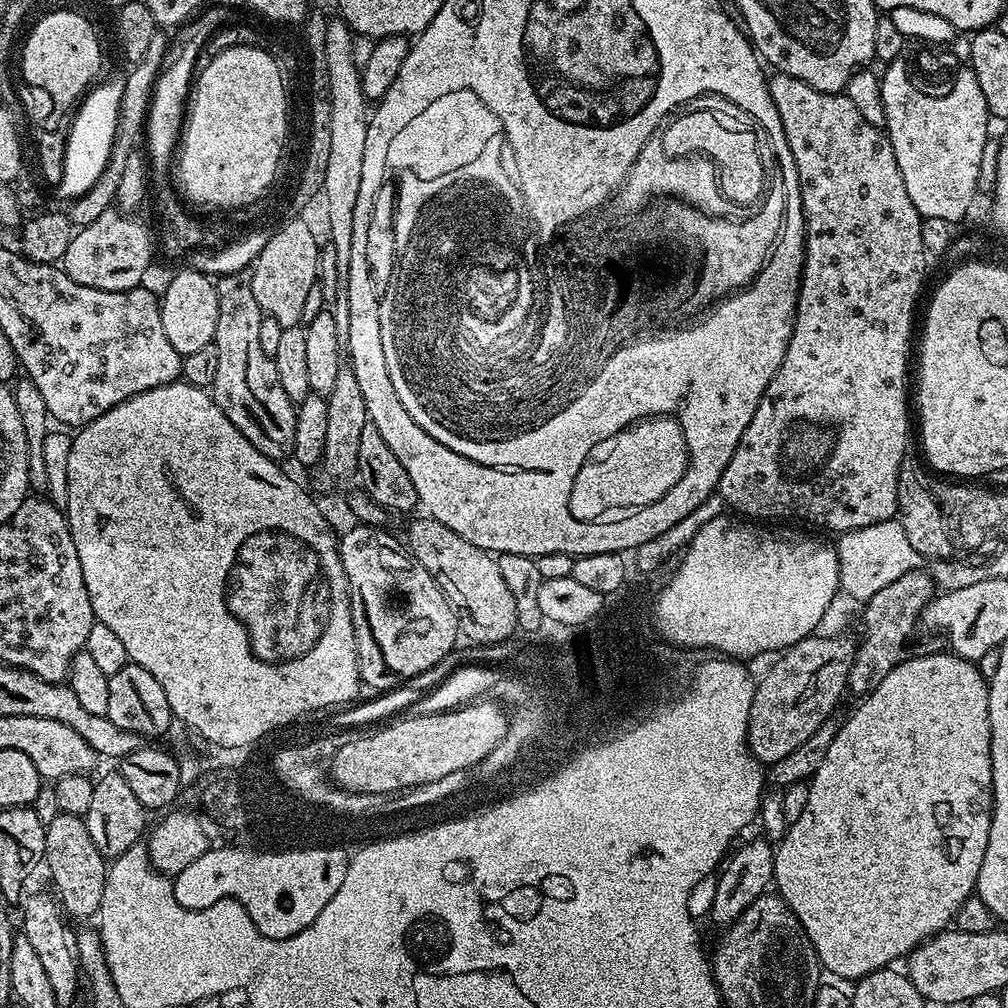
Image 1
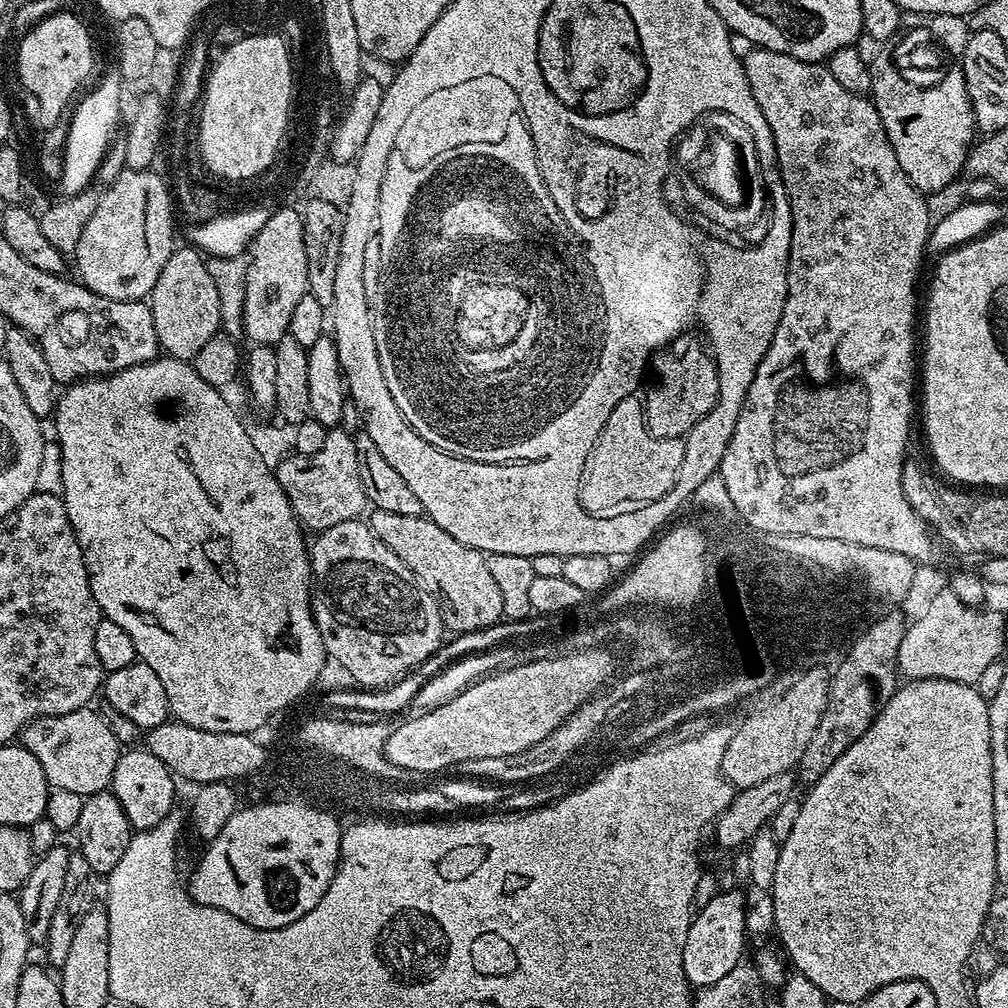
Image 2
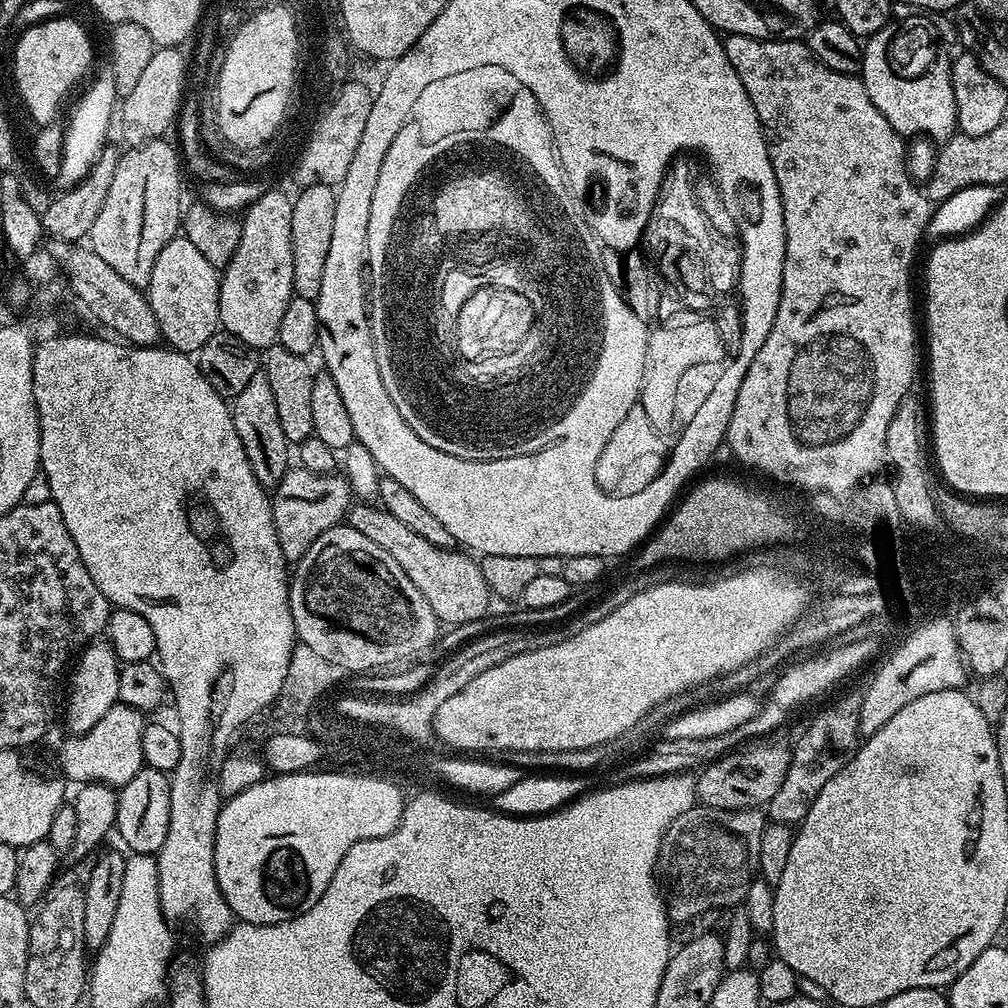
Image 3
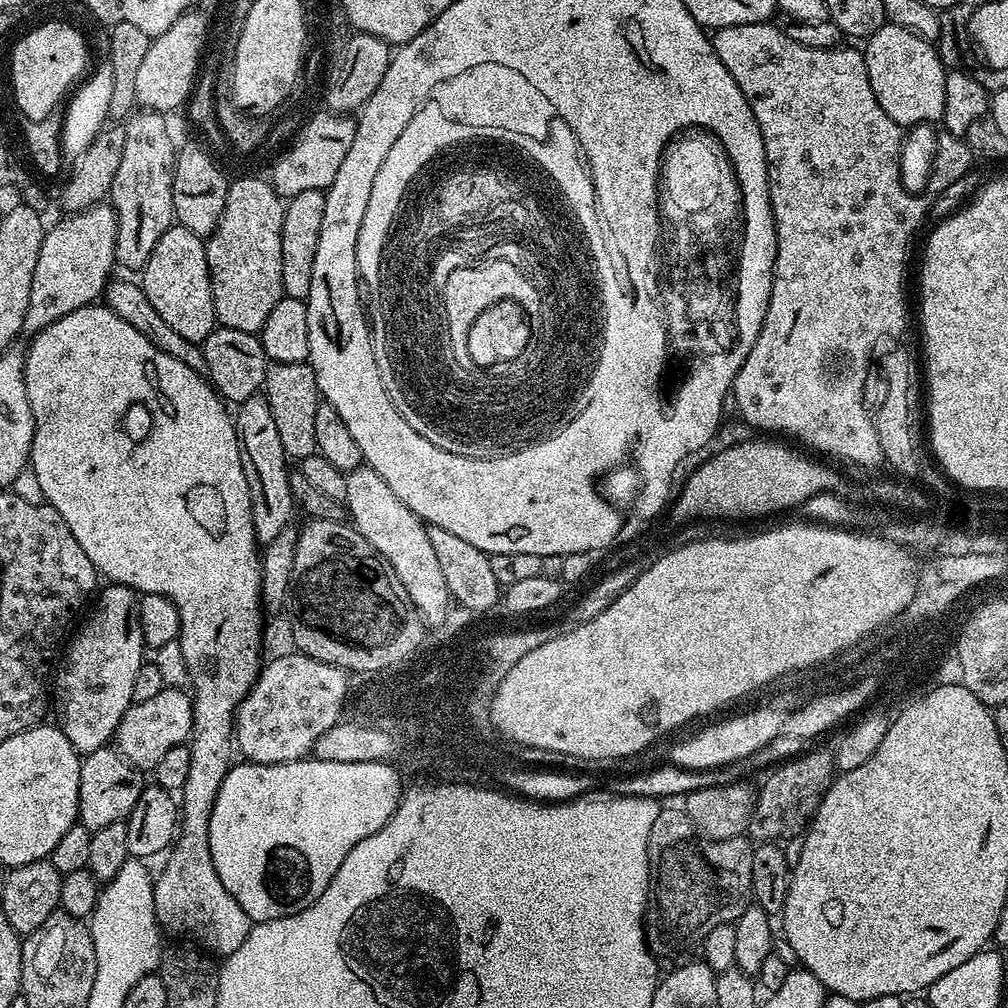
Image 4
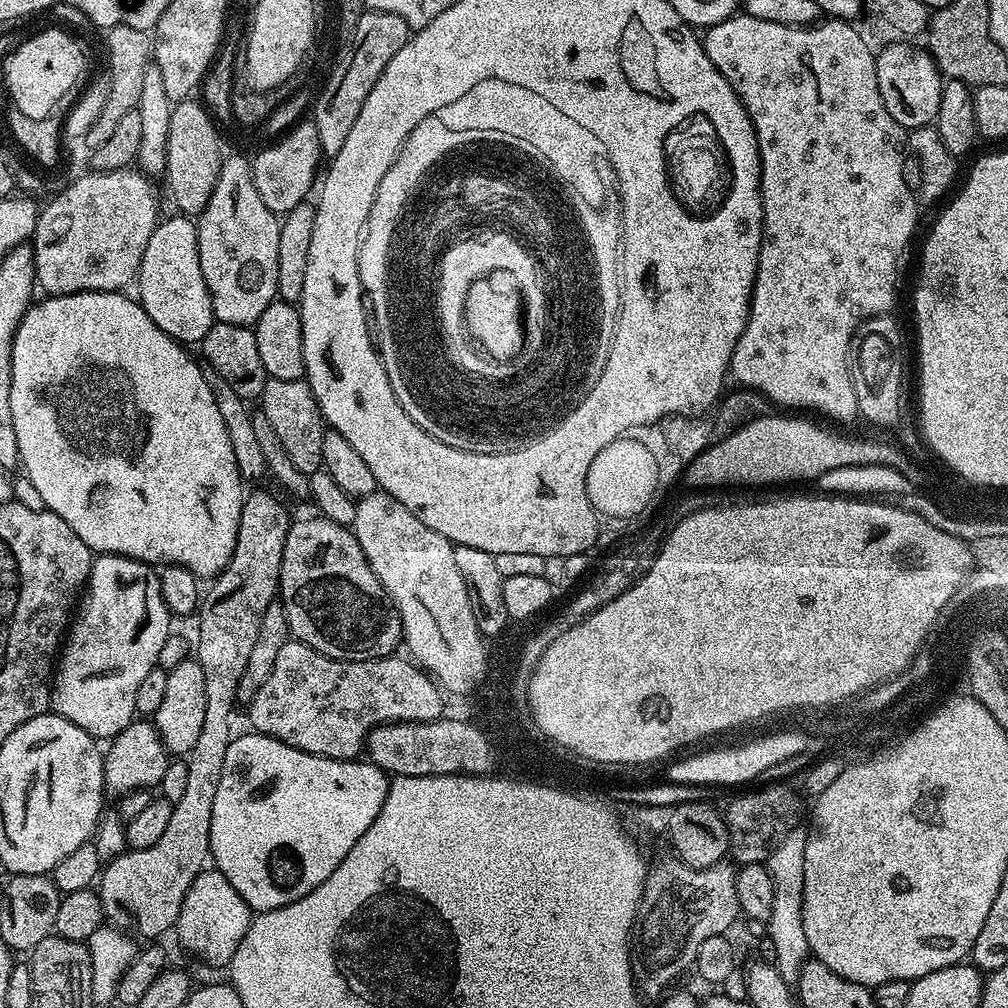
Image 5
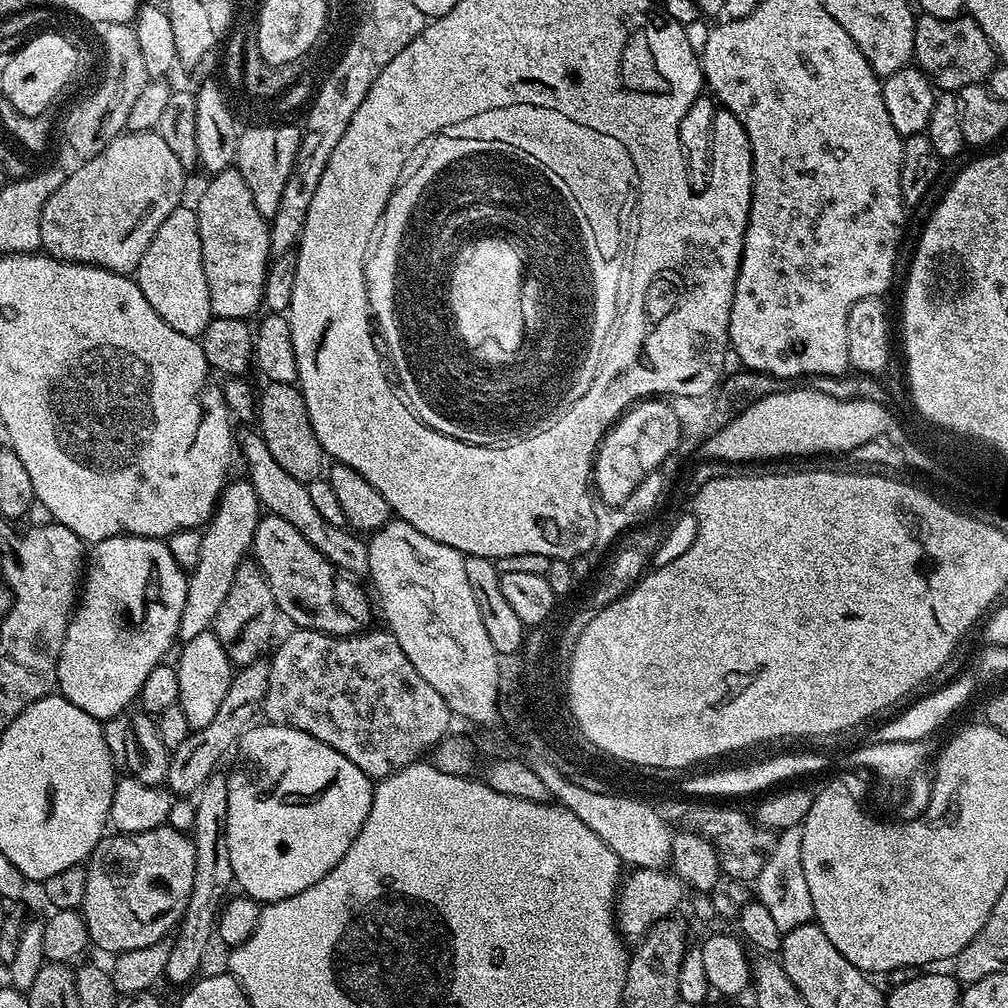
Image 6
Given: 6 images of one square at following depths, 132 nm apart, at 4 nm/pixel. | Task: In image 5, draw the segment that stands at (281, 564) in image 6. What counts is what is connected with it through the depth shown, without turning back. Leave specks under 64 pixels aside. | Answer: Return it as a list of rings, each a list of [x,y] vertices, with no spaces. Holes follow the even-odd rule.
[[[323,518],[315,519],[289,523],[286,546],[282,550],[278,600],[284,606],[289,633],[335,660],[380,660],[393,655],[402,644],[403,622],[382,582],[371,569],[353,529]]]

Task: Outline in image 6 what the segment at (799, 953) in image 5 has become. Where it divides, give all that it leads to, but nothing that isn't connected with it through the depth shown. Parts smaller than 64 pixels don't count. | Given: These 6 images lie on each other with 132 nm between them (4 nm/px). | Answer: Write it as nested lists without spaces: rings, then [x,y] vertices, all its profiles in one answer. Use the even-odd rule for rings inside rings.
[[[790,826],[777,835],[774,850],[770,850],[766,866],[762,866],[754,881],[754,896],[762,906],[770,910],[775,925],[782,933],[813,923],[814,902],[810,902],[810,886],[806,886],[806,873],[802,871],[801,826]]]

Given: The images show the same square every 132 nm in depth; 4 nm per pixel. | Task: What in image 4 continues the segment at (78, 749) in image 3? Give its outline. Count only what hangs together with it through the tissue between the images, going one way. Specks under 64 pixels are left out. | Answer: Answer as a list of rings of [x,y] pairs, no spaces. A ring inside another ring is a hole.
[[[165,686],[147,702],[132,704],[116,727],[115,747],[135,768],[154,770],[169,750],[185,743],[192,734],[192,696]]]

